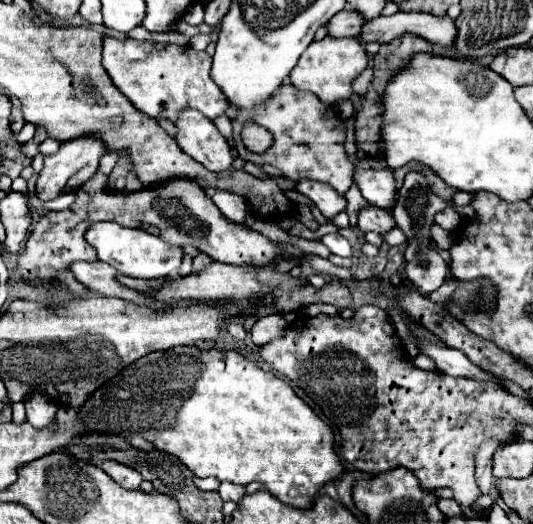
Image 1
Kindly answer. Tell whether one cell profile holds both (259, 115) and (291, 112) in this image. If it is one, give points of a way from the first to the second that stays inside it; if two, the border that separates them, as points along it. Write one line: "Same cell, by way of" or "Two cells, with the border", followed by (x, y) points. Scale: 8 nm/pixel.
Same cell, by way of (275, 116)

